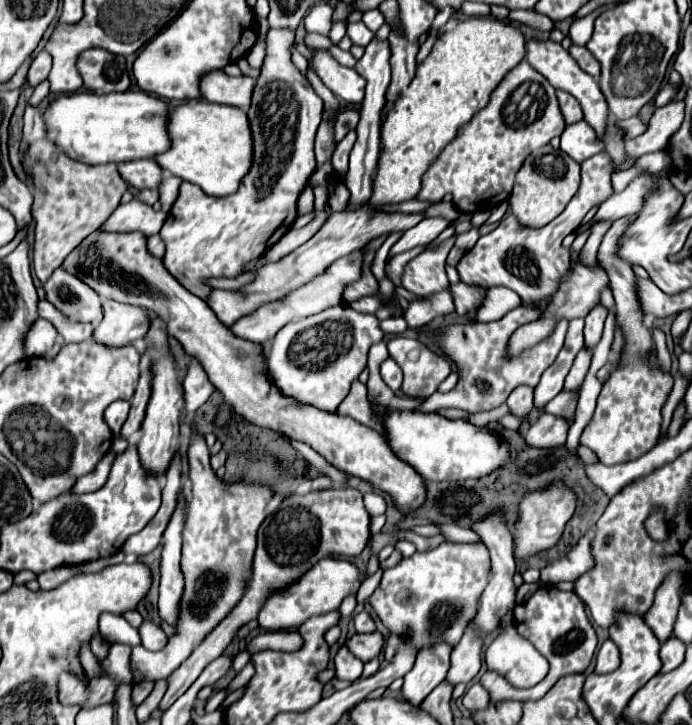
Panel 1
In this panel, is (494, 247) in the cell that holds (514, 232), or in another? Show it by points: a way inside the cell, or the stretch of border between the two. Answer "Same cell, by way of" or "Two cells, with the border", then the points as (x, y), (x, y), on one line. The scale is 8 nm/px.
Same cell, by way of (504, 240)

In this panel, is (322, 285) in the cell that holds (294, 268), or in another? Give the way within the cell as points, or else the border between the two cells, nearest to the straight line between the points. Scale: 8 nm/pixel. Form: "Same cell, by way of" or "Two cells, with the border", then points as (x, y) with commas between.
Two cells, with the border (272, 301), (281, 299), (288, 295), (288, 293), (299, 289), (302, 285), (306, 285), (308, 281), (324, 273), (334, 261), (348, 255)

